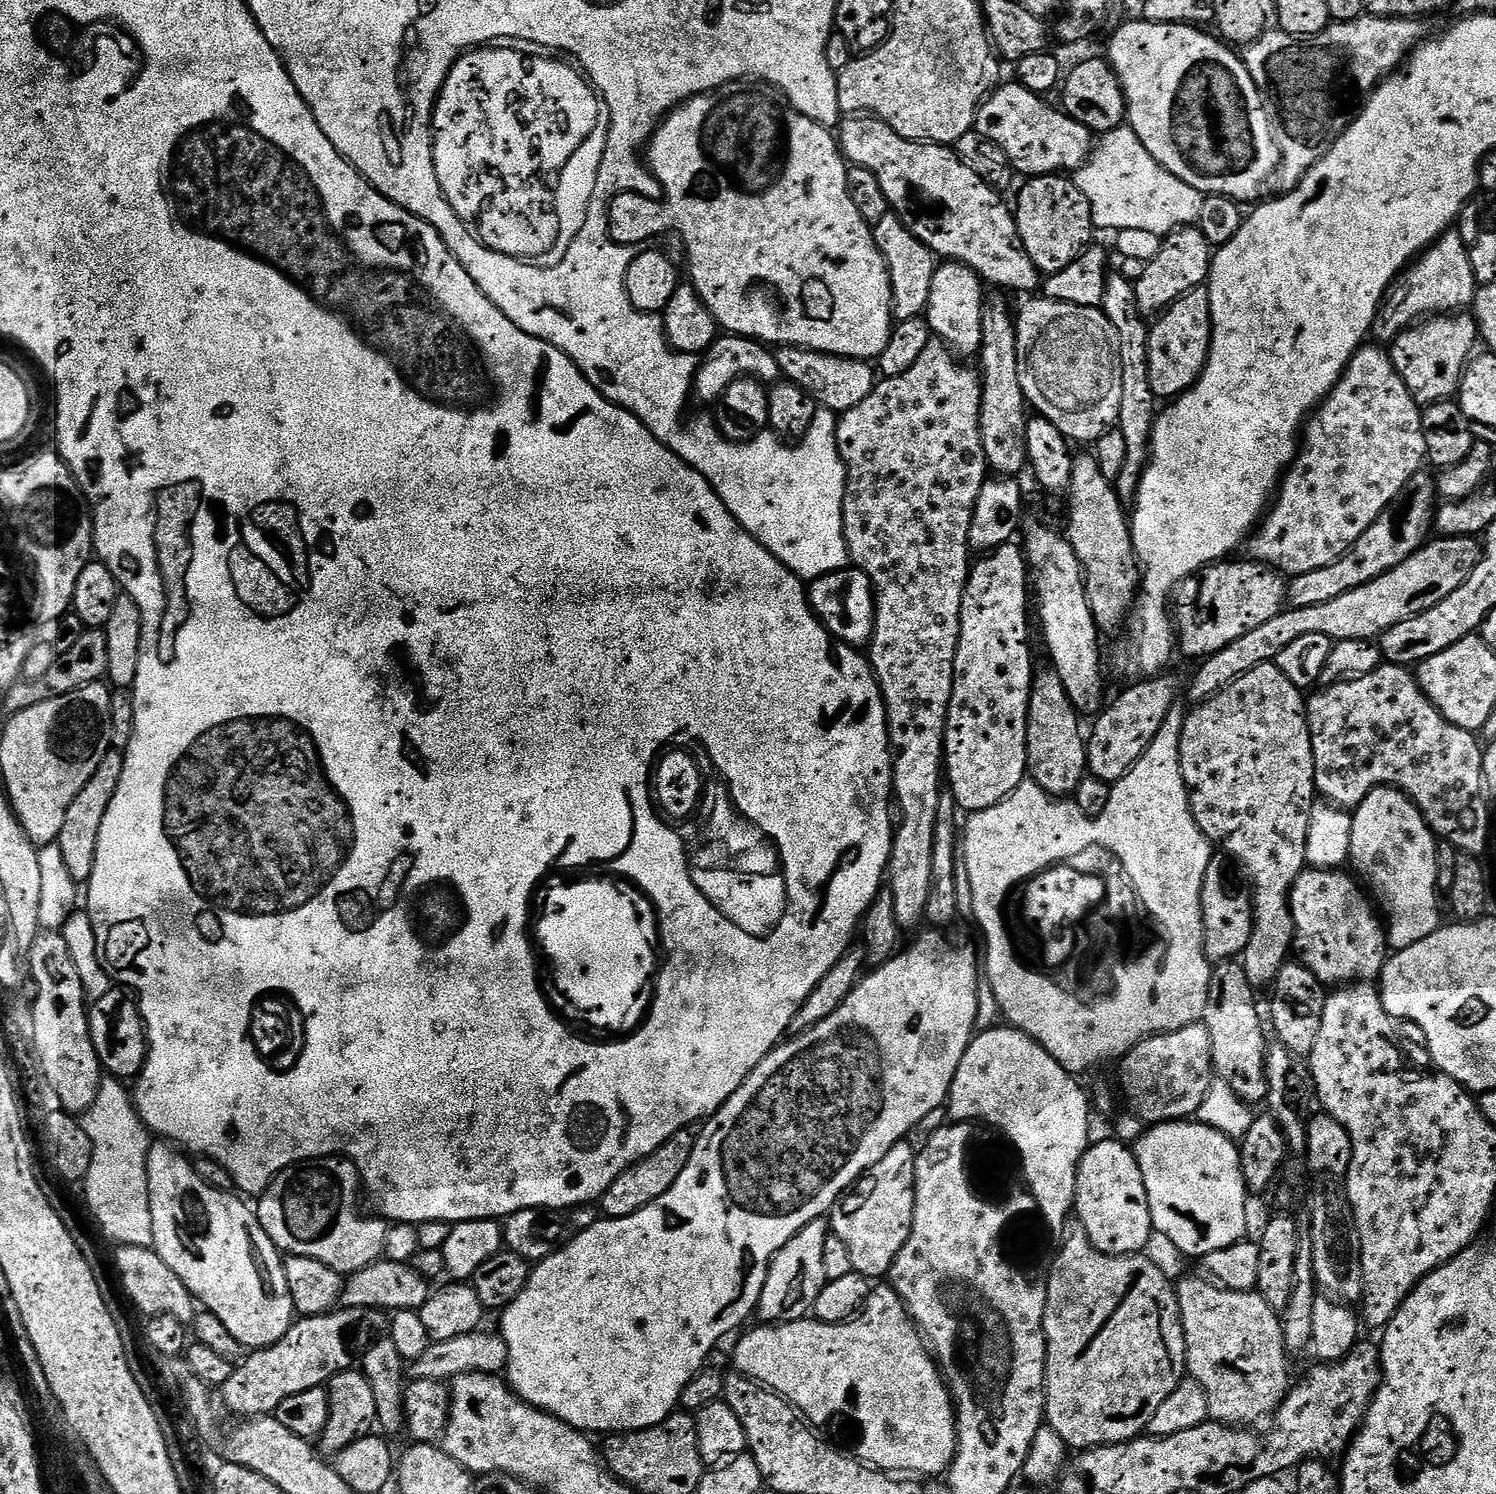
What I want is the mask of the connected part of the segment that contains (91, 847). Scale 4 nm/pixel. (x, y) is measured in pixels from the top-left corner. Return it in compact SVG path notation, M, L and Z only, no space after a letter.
M109 750L106 758L98 762L98 770L94 770L90 782L82 786L82 794L78 794L78 798L70 802L70 810L66 810L66 822L62 822L62 834L58 843L70 876L77 882L86 882L92 877L98 850L98 830L102 826L102 818L106 818L106 810L110 810L110 798L114 798L114 790L118 790L118 782L122 782L123 769L124 752Z

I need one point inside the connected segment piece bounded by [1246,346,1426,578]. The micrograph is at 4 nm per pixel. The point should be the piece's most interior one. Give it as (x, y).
(1366, 440)

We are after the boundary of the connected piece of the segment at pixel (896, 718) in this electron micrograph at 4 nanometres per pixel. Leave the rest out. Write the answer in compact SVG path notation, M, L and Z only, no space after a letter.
M933 338L922 350L918 362L906 370L906 374L898 374L881 379L876 388L866 397L861 404L850 410L839 413L836 422L836 437L840 458L846 466L848 481L844 495L844 537L851 563L860 568L870 578L876 594L876 629L872 631L870 645L870 663L876 681L880 683L880 693L888 711L888 743L892 750L892 790L894 804L898 809L898 823L894 828L892 837L892 856L888 860L886 873L886 888L894 898L894 918L898 918L901 930L908 928L919 929L926 920L926 902L930 902L932 889L932 871L934 870L934 826L938 818L940 793L943 791L946 773L944 770L944 731L948 721L948 707L952 697L952 680L954 662L956 661L956 647L960 641L960 611L964 601L964 591L968 585L970 571L970 549L968 535L970 522L974 514L974 506L978 502L978 494L982 490L985 480L989 479L990 469L988 459L982 450L982 434L980 433L980 399L982 386L980 374L975 367L967 368L967 363L961 362L954 355L951 348L943 340Z

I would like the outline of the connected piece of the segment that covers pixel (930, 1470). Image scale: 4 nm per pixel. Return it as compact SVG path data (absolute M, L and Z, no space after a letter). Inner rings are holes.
M880 1282L877 1284L880 1285L877 1288L875 1285L869 1291L868 1300L859 1315L846 1324L824 1324L815 1318L805 1318L792 1320L789 1324L765 1323L760 1326L764 1328L750 1329L736 1344L735 1371L741 1376L747 1376L749 1380L755 1380L756 1383L771 1388L779 1396L784 1397L813 1429L827 1434L833 1441L845 1440L853 1448L851 1451L854 1453L855 1459L889 1474L915 1474L920 1478L940 1478L951 1469L952 1460L956 1456L956 1410L952 1394L948 1390L947 1383L920 1329L916 1327L916 1321L909 1317L900 1295L892 1289L891 1283Z

